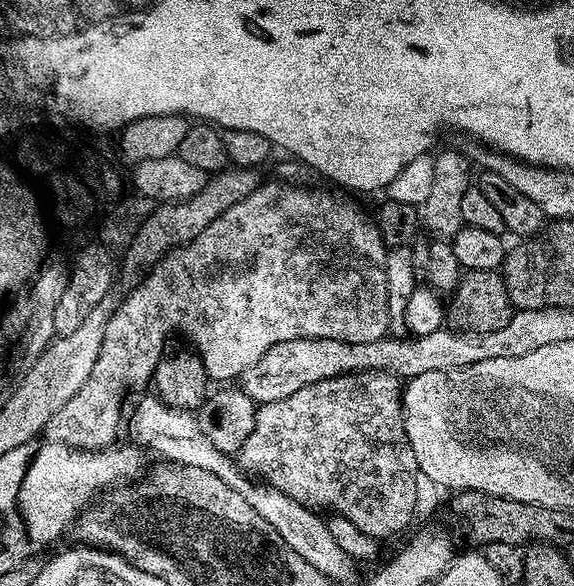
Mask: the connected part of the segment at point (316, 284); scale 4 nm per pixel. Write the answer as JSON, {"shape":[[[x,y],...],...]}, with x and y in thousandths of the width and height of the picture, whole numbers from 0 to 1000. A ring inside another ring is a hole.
{"shape":[[[521,311],[477,312],[453,312],[451,319],[439,324],[425,341],[399,352],[399,358],[392,358],[392,365],[385,365],[376,375],[364,379],[364,386],[357,386],[357,392],[350,392],[350,399],[343,399],[343,406],[336,406],[328,416],[317,416],[312,423],[298,425],[289,437],[282,437],[240,480],[244,485],[195,532],[190,532],[183,546],[183,570],[176,577],[172,609],[162,618],[162,631],[155,638],[148,659],[141,659],[141,666],[134,666],[134,672],[127,672],[127,679],[120,679],[120,686],[113,686],[106,701],[92,706],[92,713],[85,713],[78,732],[84,753],[118,758],[124,765],[148,771],[192,766],[202,756],[199,751],[207,744],[207,715],[214,710],[214,681],[220,679],[221,667],[226,662],[249,662],[254,655],[258,660],[265,654],[277,616],[287,606],[284,592],[289,590],[291,578],[303,567],[312,573],[321,573],[334,587],[328,589],[350,611],[362,643],[369,650],[389,648],[382,652],[402,652],[422,642],[427,631],[434,631],[434,625],[441,625],[441,618],[448,618],[448,611],[455,611],[455,604],[462,604],[465,597],[483,590],[483,584],[503,584],[517,577],[580,577],[594,584],[634,587],[636,584],[657,584],[676,572],[681,560],[678,495],[674,493],[674,432],[678,425],[667,415],[659,381],[648,370],[646,375],[639,370],[636,357],[624,355],[615,343],[603,341],[598,334],[589,334],[589,331],[598,333],[589,326],[584,329],[568,328],[563,321],[526,321],[526,312]]]}

